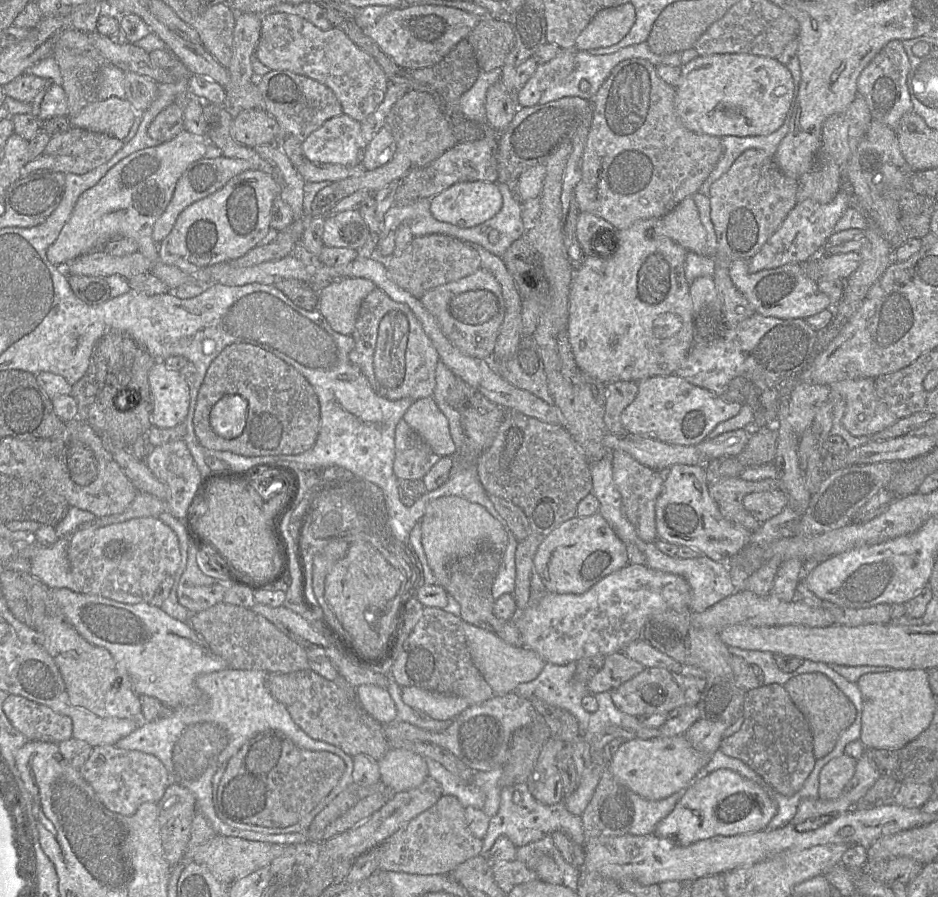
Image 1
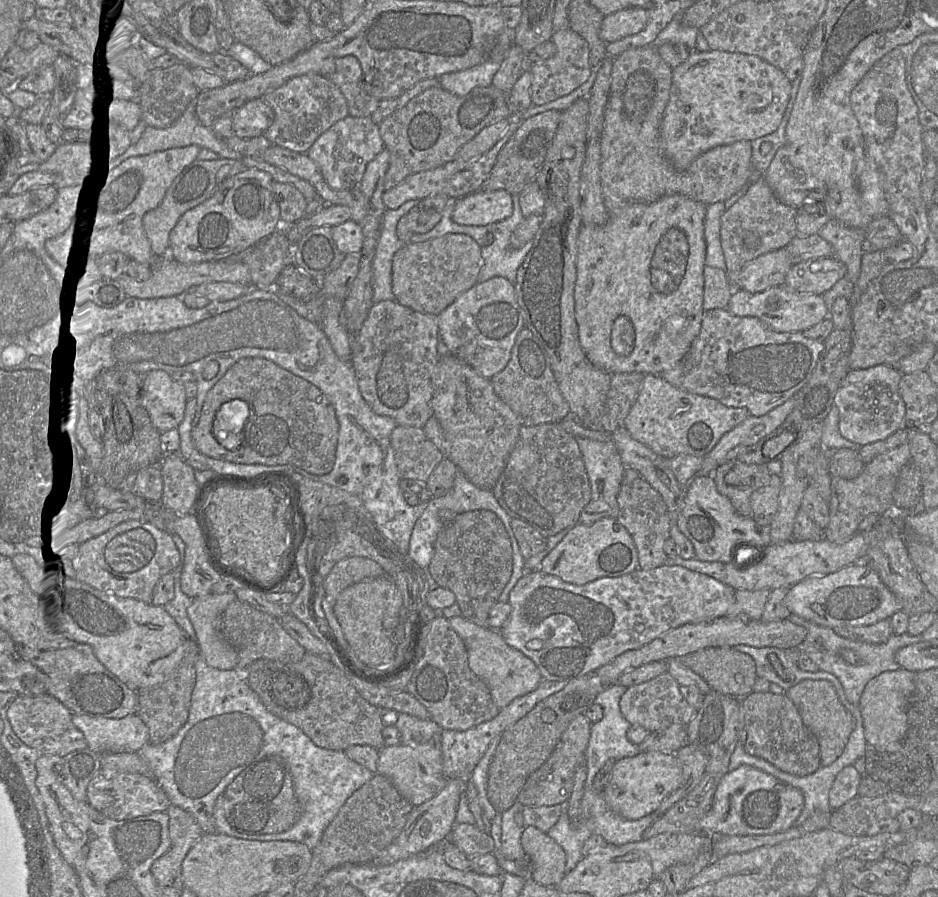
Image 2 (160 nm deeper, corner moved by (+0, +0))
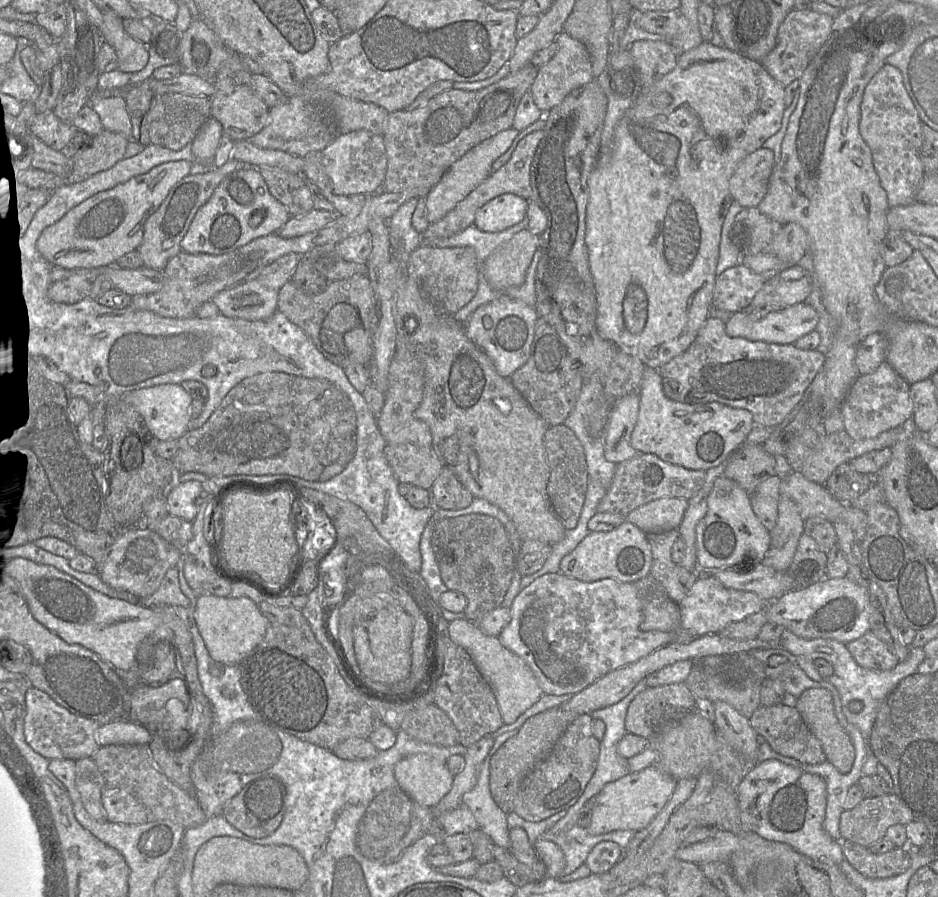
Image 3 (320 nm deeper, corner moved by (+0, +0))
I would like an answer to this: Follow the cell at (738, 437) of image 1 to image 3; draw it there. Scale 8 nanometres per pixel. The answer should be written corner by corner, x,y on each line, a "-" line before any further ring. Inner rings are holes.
637,453
616,464
611,485
599,502
596,512
620,514
625,518
641,505
660,498
692,498
702,487
705,471
687,469
668,463
655,454

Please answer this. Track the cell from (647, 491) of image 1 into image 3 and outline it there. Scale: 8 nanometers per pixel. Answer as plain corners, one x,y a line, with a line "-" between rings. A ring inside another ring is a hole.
678,529
647,534
647,538
652,554
650,575
664,587
668,596
679,604
698,577
710,574
690,571
680,563
673,562
671,549
679,538

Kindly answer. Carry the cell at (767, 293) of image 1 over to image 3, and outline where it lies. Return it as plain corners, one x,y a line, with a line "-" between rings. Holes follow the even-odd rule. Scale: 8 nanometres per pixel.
802,302
783,309
747,309
734,312
725,324
725,331
730,337
741,337
751,341
794,344
799,338
815,330
818,321
816,310

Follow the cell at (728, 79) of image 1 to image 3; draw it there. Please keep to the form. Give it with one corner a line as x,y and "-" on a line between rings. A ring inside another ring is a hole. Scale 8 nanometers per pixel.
703,42
689,51
679,53
676,66
651,86
643,87
632,107
618,122
610,150
597,161
588,178
585,244
596,293
597,331
619,351
636,357
645,367
659,369
683,353
711,315
721,230
733,202
729,191
729,179
746,156
762,148
763,143
779,131
785,109
785,87
777,82
760,62
726,47
716,47
709,42
-
663,92
667,92
672,101
667,107
659,108
653,104
653,97

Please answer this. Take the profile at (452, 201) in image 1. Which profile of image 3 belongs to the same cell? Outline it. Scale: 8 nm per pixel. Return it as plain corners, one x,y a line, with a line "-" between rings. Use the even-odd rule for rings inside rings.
515,194
499,195
477,210
474,225
485,232
504,231
524,219
528,203

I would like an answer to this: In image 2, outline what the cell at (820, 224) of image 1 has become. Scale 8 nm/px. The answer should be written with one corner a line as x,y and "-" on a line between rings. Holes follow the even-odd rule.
779,248
747,262
738,273
731,274
730,283
735,289
762,292
784,284
792,265
786,248

